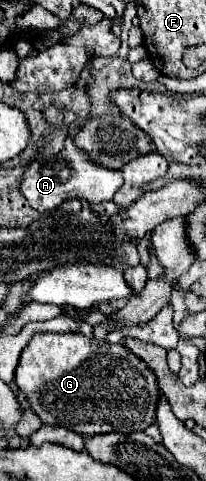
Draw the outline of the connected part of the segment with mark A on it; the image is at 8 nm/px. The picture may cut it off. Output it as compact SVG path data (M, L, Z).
M69 137L65 141L63 151L59 151L53 159L31 163L31 167L25 171L21 193L25 195L25 199L29 201L33 209L37 209L39 213L49 213L67 199L81 199L85 203L111 201L111 197L123 187L123 183L125 181L123 181L121 171L101 167L87 155L87 151L79 149Z

